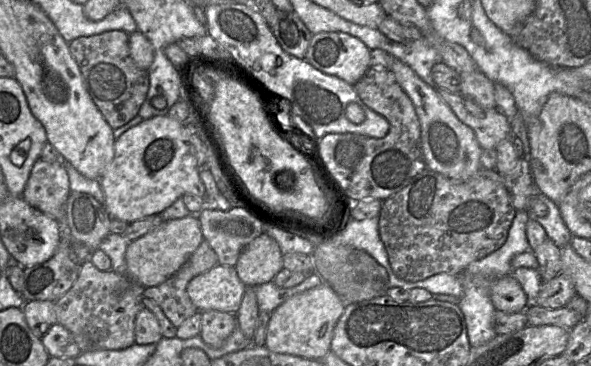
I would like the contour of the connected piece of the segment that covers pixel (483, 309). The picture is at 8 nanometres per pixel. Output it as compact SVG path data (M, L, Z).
M517 211L505 243L498 250L484 258L471 262L463 273L456 275L461 284L464 285L464 292L458 299L458 307L465 317L468 340L471 347L481 346L497 335L493 323L496 309L490 299L490 285L494 280L511 273L511 259L515 255L529 250L529 242L526 236L526 224L529 218L530 212Z

